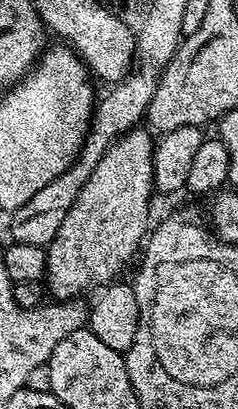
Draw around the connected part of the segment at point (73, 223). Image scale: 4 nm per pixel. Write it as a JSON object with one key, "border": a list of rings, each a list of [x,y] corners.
{"border":[[[138,125],[131,131],[124,132],[118,139],[114,139],[111,146],[107,149],[107,153],[103,153],[103,157],[95,165],[95,169],[87,181],[83,185],[83,189],[79,189],[79,193],[75,197],[75,203],[71,205],[71,209],[67,209],[67,217],[63,217],[63,225],[59,225],[59,233],[55,233],[55,237],[49,242],[49,246],[45,252],[45,278],[44,282],[47,284],[47,291],[49,291],[54,300],[57,301],[73,301],[78,297],[88,296],[90,293],[96,292],[98,289],[111,283],[118,275],[116,275],[125,265],[125,262],[132,257],[133,254],[138,254],[139,244],[146,238],[147,228],[149,223],[149,198],[155,195],[155,188],[153,185],[153,149],[155,146],[155,139],[152,134],[144,126]]]}

